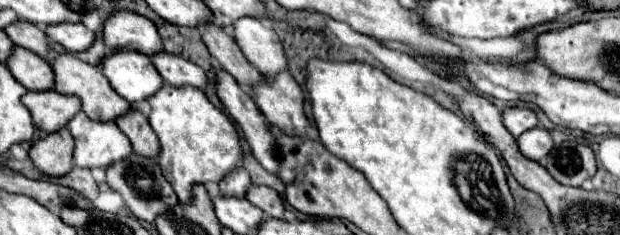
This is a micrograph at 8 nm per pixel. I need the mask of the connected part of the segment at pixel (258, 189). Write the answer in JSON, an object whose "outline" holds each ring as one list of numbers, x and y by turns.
{"outline":[[250,185,250,187,248,187,248,193,246,193,246,199,252,201,252,205,260,207,268,217,282,219,282,215,284,215,282,199,280,199,280,195,278,195,274,189,270,189,270,187]]}

